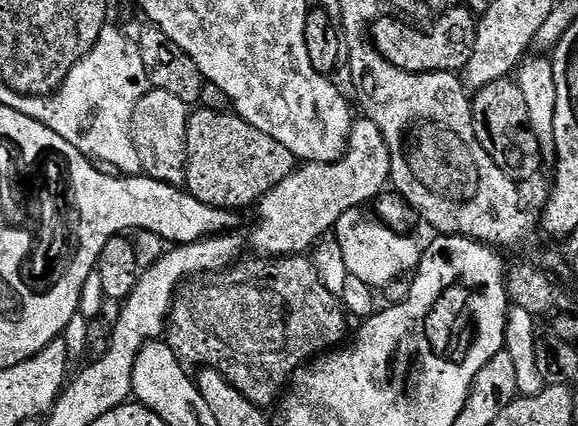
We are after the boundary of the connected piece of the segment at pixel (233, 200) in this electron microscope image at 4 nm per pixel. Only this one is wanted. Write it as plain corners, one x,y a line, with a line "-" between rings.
203,108
187,117
186,191
214,208
244,210
258,205
265,194
277,187
297,167
295,155
277,138
269,138
257,126
249,126
239,116

